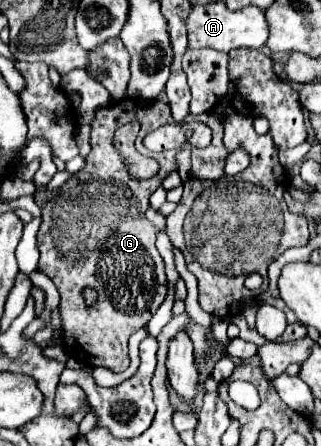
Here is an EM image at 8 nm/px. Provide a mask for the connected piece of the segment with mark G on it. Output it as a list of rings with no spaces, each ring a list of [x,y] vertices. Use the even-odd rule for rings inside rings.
[[[124,98],[110,108],[102,108],[96,112],[92,120],[92,134],[90,134],[90,154],[86,156],[86,164],[82,170],[70,176],[58,190],[34,192],[34,200],[42,208],[42,224],[38,230],[38,250],[40,262],[38,270],[56,284],[60,292],[60,316],[62,316],[62,340],[64,348],[70,356],[86,366],[102,366],[112,372],[124,372],[130,364],[128,358],[128,338],[142,326],[148,324],[152,314],[160,308],[168,294],[168,280],[166,280],[166,266],[156,250],[156,236],[152,230],[150,220],[146,218],[146,210],[150,208],[150,194],[162,184],[162,180],[171,172],[170,162],[164,166],[168,170],[159,172],[150,180],[132,180],[122,164],[120,152],[112,146],[112,136],[118,126],[128,124],[136,116],[150,116],[150,114],[170,114],[170,106],[156,102],[152,106],[138,108],[134,100]],[[86,286],[96,288],[98,304],[94,308],[84,306],[82,290]]]

